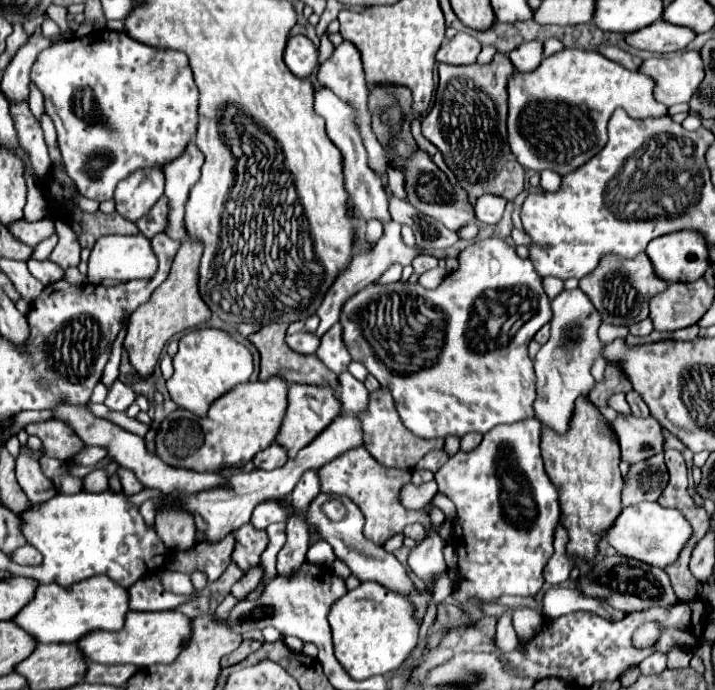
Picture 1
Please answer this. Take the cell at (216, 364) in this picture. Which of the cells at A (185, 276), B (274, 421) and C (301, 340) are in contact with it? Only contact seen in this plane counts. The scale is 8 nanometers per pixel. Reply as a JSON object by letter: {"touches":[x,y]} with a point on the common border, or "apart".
{"A":{"touches":[196,326]},"B":{"touches":[211,402]},"C":"apart"}

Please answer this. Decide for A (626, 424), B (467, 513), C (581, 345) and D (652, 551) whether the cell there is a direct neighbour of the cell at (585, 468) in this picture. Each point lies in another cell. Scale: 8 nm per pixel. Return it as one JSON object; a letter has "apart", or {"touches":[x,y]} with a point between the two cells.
{"A":{"touches":[617,440]},"B":{"touches":[548,474]},"C":{"touches":[569,418]},"D":{"touches":[612,523]}}

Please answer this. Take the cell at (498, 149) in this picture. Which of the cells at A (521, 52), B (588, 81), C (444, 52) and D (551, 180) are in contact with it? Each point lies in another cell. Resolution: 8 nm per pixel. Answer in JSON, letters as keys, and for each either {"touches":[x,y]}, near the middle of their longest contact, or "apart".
{"A":{"touches":[511,63]},"B":{"touches":[507,126]},"C":{"touches":[457,65]},"D":"apart"}

